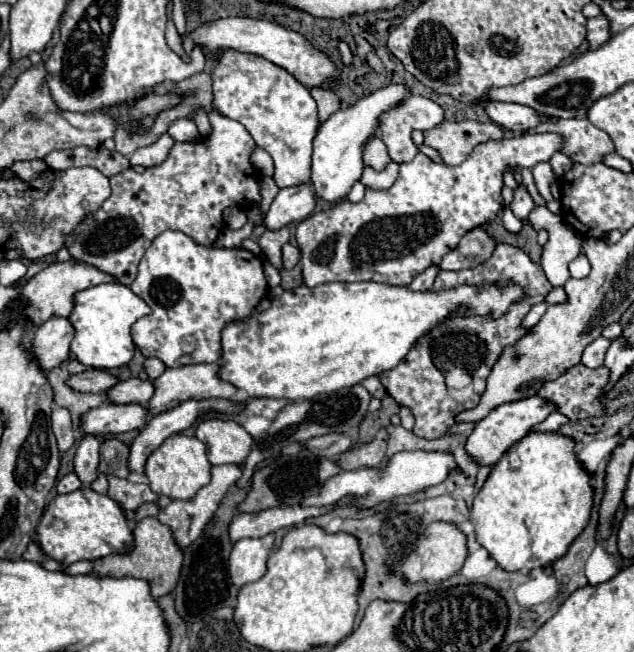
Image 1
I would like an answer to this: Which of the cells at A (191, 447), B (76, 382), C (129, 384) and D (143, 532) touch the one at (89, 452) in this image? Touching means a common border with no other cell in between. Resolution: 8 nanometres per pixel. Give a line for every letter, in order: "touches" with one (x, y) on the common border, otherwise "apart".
A: apart
B: apart
C: apart
D: apart

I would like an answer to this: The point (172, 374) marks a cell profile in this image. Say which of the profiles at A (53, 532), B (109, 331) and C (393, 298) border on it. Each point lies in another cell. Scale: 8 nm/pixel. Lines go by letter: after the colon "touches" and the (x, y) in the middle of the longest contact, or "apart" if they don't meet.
A: apart
B: apart
C: touches (225, 380)

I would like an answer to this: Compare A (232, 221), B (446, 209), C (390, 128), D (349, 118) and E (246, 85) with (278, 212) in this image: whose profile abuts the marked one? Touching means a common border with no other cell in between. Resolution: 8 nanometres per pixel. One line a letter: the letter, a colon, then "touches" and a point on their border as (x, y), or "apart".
A: apart
B: touches (306, 217)
C: apart
D: touches (314, 189)
E: touches (295, 185)

